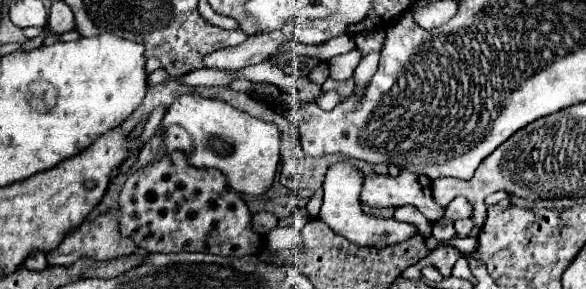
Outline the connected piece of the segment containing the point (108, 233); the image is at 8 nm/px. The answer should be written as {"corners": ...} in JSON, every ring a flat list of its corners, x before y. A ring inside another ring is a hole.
{"corners":[[110,211,98,217,92,217,88,221,84,221,78,229,74,229,72,233,68,233,64,237,64,241,58,245,58,251,50,251,46,255,50,265,72,265,74,261,78,261,80,257,92,257,96,261,108,261,108,259,116,259,122,255,132,255,136,251,136,245,132,239,126,239,118,233,118,213]]}

